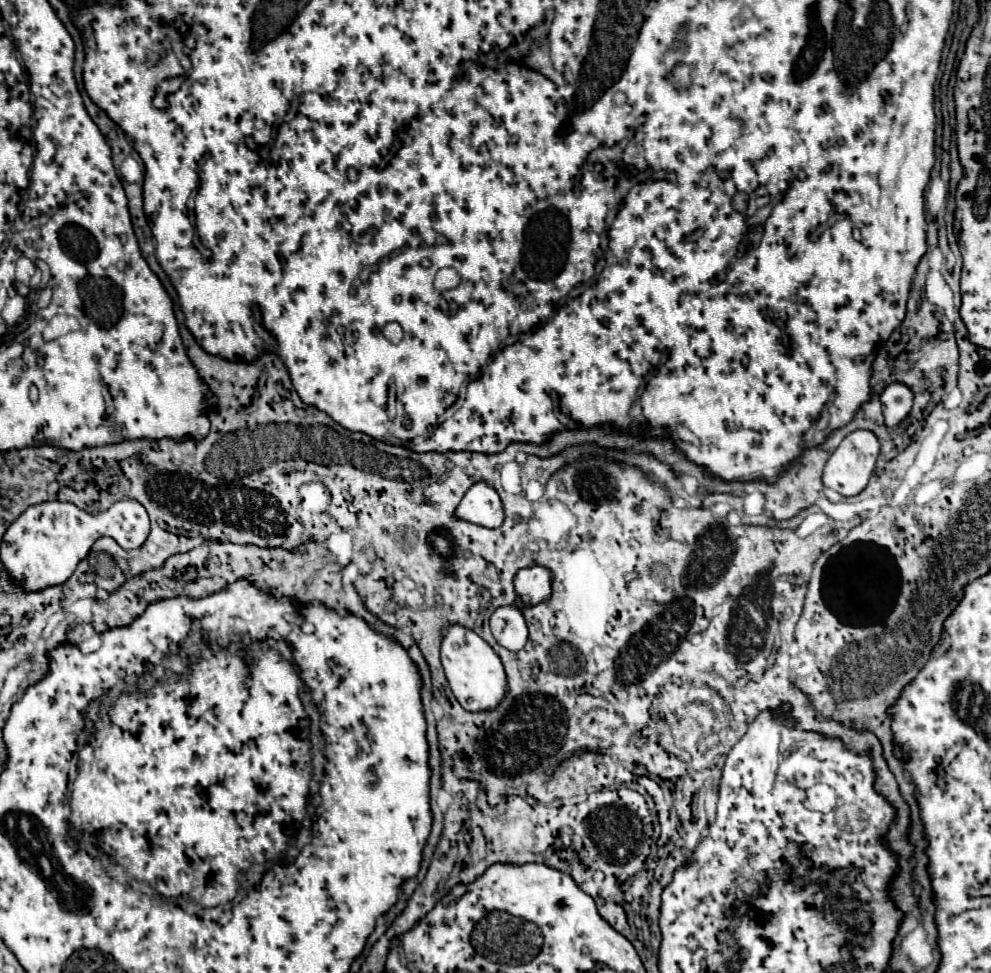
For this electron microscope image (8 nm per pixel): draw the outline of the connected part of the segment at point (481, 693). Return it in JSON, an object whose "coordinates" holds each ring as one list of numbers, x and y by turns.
{"coordinates":[[459,624,449,626,443,644,441,644,441,662,449,680,449,686,457,698,457,702,469,712,485,712,493,710,501,704,507,690,507,674,503,670,501,658,495,650,479,638,473,630,467,630]]}

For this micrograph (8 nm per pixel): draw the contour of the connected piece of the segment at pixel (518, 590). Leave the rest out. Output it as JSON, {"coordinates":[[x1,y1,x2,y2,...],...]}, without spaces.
{"coordinates":[[527,566,517,570,515,574,515,594,517,594,517,608,529,608,551,598,553,586,553,572,545,566]]}

